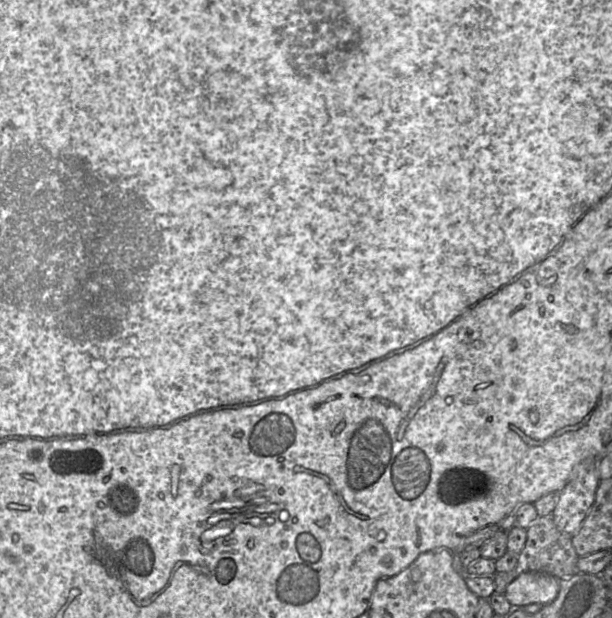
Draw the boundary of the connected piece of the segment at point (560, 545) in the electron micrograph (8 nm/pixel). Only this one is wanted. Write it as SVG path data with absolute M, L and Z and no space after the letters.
M538 516L537 519L526 528L526 533L526 542L518 555L516 567L510 572L496 572L494 574L493 578L496 593L504 594L508 584L523 572L544 572L559 580L581 573L577 568L579 556L572 545L572 535L559 531L551 516Z

